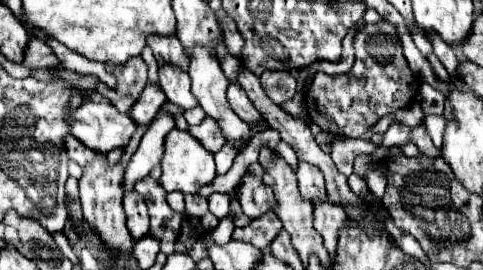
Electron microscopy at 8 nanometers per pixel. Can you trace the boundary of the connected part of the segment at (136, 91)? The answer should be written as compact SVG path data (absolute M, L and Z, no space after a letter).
M134 57L124 65L114 65L114 67L106 65L106 69L116 75L118 85L114 89L110 89L104 83L98 83L96 91L102 93L104 97L108 97L120 113L128 113L132 109L132 105L138 101L138 97L146 85L148 67L142 61L142 57Z

